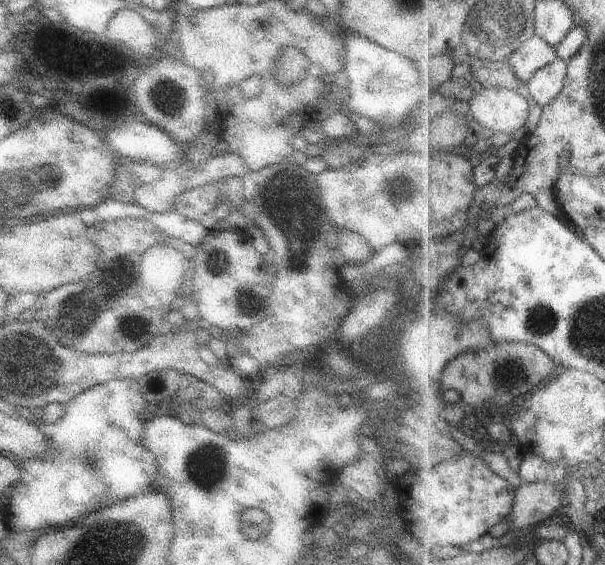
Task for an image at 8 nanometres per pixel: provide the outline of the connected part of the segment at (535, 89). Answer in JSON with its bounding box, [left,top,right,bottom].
[524,59,570,107]

